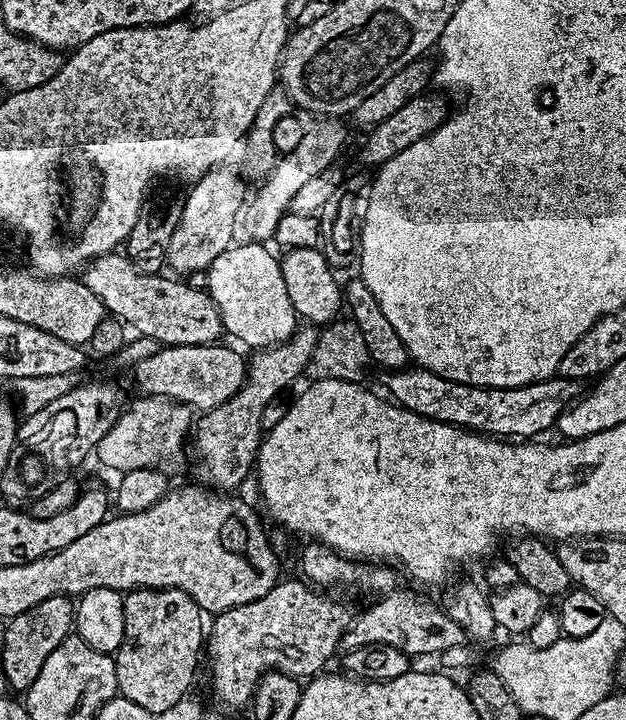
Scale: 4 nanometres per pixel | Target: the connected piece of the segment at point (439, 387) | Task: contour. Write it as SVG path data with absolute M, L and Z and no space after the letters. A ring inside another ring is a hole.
M405 366L389 371L385 376L388 376L384 380L384 388L389 392L387 395L407 412L492 438L543 437L540 435L555 425L556 419L569 404L576 403L582 392L581 381L565 380L559 374L551 380L539 380L513 388L479 388L459 384L419 366Z

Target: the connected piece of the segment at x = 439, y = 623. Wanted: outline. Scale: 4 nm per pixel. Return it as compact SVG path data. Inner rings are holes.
M392 590L381 595L377 604L372 604L360 617L351 621L350 627L340 640L340 648L344 652L354 650L358 646L385 644L402 650L410 658L416 656L435 657L441 652L465 643L466 635L462 626L443 608L435 608L432 604L423 604L416 600L412 592Z

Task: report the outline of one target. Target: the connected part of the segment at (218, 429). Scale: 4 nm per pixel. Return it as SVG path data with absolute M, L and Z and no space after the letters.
M312 326L302 328L257 351L253 355L256 357L247 361L247 376L238 392L217 408L205 411L195 421L190 448L196 451L196 472L200 475L201 485L224 494L232 494L247 476L249 479L256 462L256 454L260 450L262 410L266 410L272 400L284 394L280 392L286 391L300 375L305 375L305 368L314 353L318 339L317 329Z

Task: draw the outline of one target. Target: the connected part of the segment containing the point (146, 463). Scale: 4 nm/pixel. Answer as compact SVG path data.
M137 398L138 400L134 401L132 404L129 403L127 407L125 407L124 411L120 413L120 417L116 419L114 422L114 426L110 426L110 430L107 434L105 434L99 441L96 443L94 449L95 459L100 459L100 464L104 468L113 468L116 471L116 474L123 474L125 472L133 472L134 470L142 470L143 468L155 469L157 466L164 466L160 464L168 464L171 460L176 460L180 456L180 451L183 448L186 448L186 441L190 436L190 429L194 424L194 412L193 409L189 408L184 404L178 404L173 400L169 399L157 399L157 398Z

